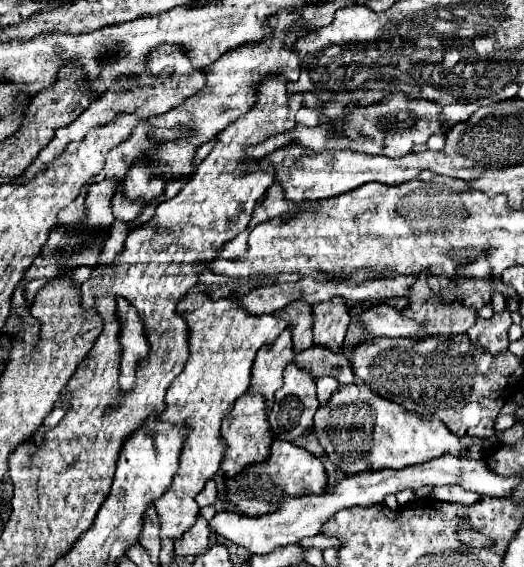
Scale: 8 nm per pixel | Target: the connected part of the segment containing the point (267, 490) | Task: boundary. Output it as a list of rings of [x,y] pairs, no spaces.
[[[273,441],[271,457],[267,463],[251,465],[243,475],[225,481],[227,501],[233,503],[243,515],[263,515],[275,511],[285,495],[321,495],[327,489],[327,473],[323,463],[303,447],[297,447],[287,441]]]

